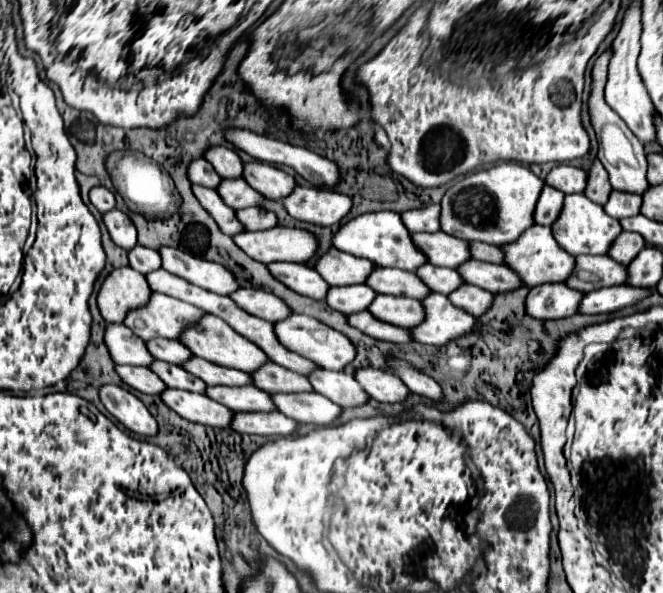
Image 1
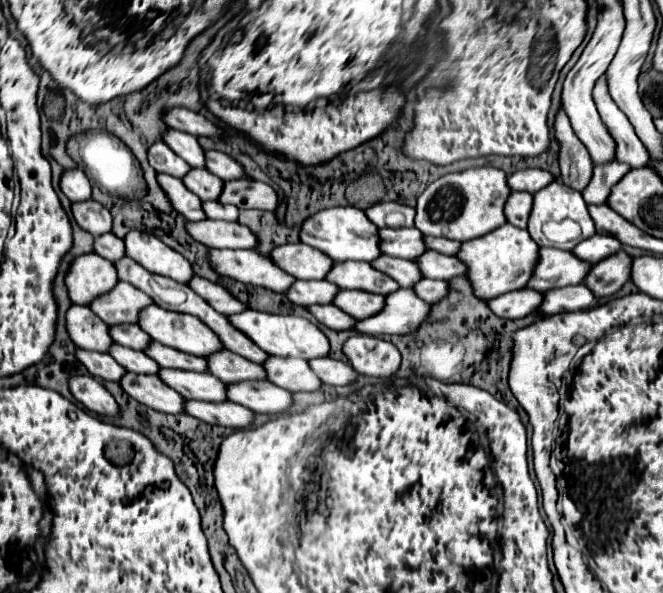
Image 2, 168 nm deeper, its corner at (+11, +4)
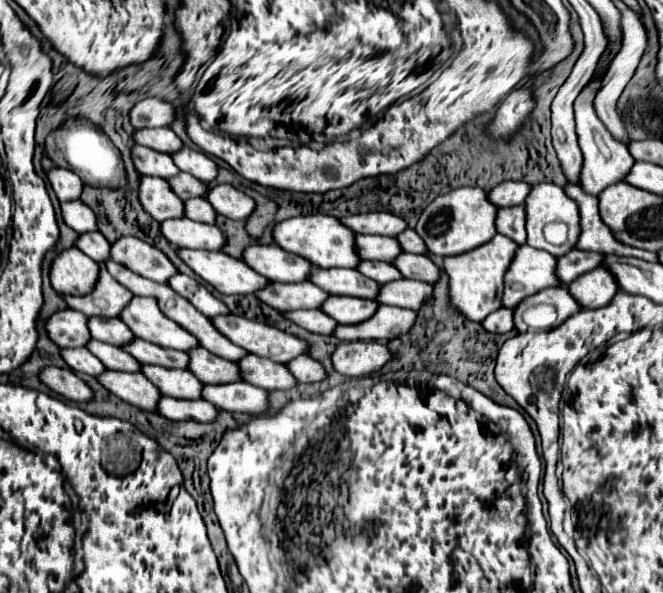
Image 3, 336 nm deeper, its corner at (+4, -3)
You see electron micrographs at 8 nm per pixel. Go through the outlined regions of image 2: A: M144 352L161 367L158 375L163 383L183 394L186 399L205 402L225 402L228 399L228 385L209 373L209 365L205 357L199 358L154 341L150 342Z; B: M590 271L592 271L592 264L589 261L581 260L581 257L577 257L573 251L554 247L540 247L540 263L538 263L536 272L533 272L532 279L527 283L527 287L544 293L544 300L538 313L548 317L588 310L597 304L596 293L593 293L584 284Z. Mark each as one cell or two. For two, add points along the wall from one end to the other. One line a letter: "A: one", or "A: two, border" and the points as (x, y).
A: two, border (161, 369), (165, 367), (208, 373)
B: two, border (583, 283), (554, 287), (543, 292)

